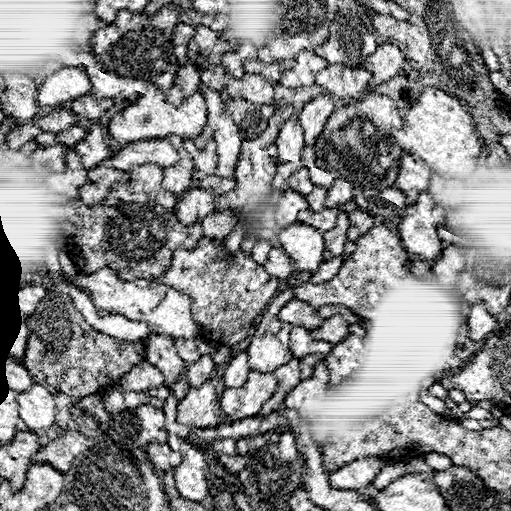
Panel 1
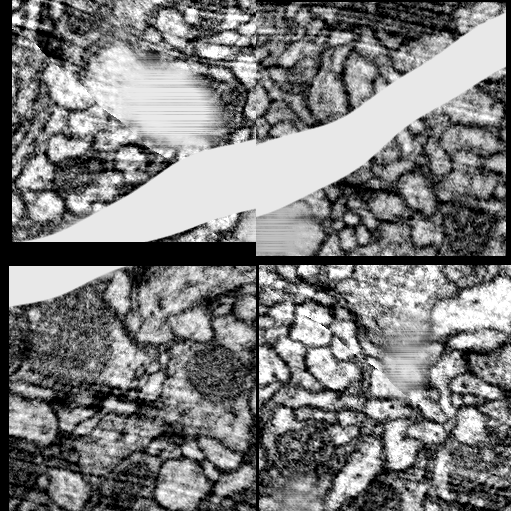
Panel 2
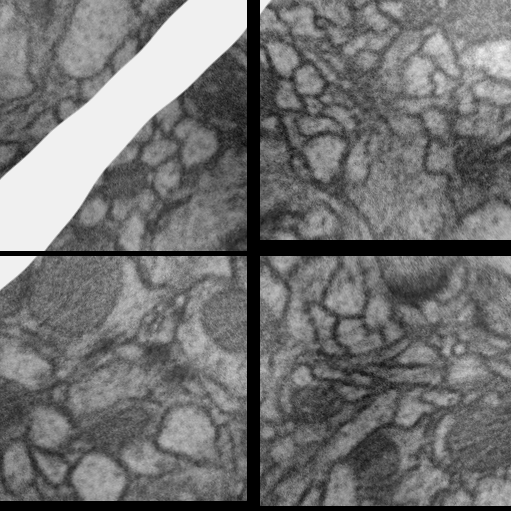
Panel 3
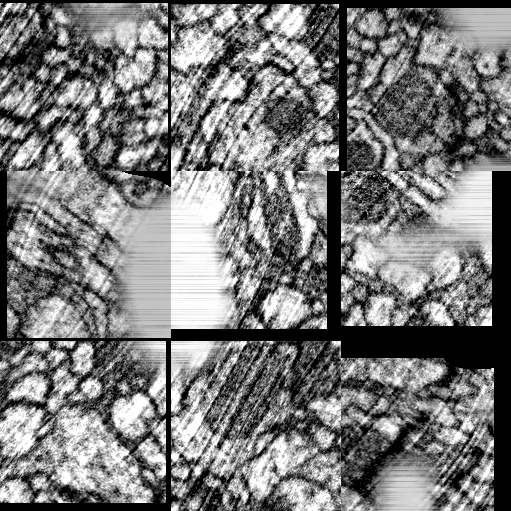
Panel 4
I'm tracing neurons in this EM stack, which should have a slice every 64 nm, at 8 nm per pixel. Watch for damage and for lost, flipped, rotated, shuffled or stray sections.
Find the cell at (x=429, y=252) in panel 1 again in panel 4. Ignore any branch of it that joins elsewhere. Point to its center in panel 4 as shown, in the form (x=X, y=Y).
(x=130, y=416)

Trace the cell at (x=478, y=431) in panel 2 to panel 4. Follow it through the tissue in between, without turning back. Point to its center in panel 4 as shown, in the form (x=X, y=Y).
(x=24, y=99)

